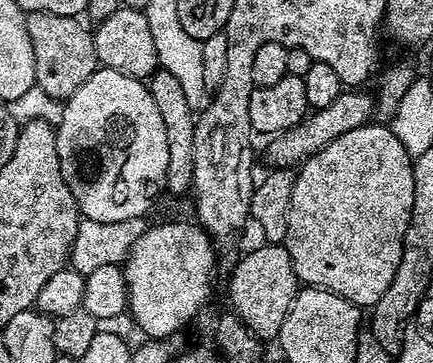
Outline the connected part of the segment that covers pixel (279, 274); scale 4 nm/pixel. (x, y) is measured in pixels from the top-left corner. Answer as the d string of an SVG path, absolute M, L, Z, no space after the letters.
M262 243L259 249L244 254L235 263L230 273L229 308L259 339L274 339L280 327L284 327L284 319L299 288L300 282L285 244Z

